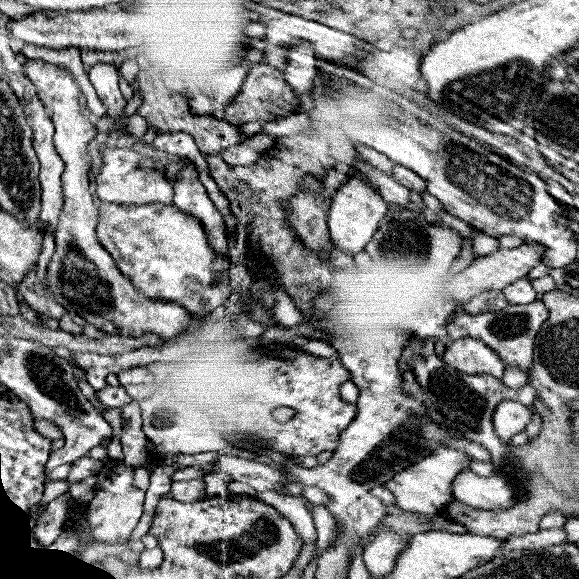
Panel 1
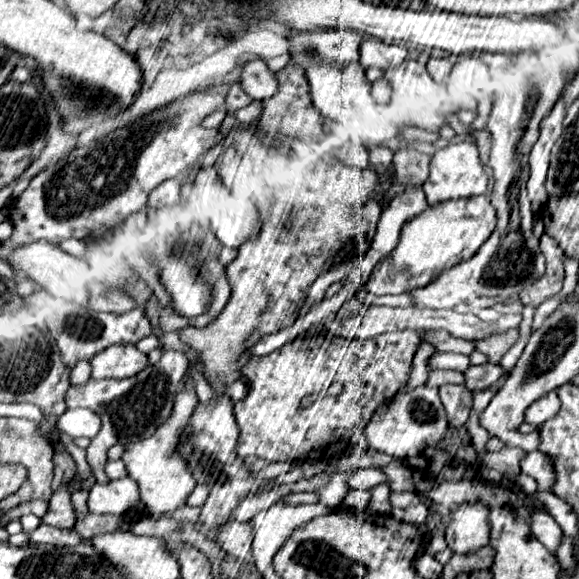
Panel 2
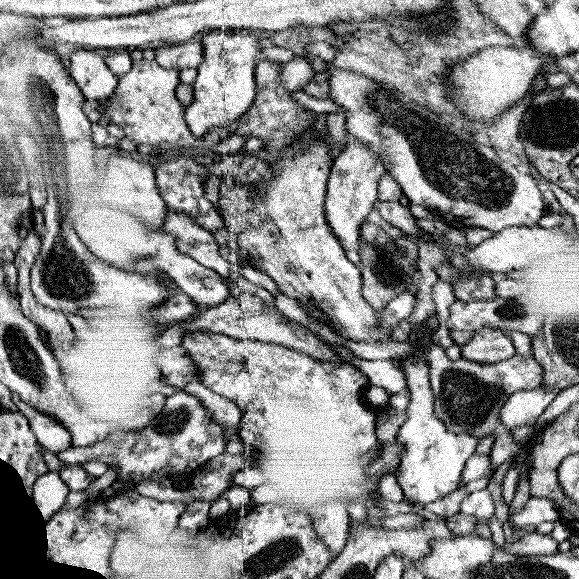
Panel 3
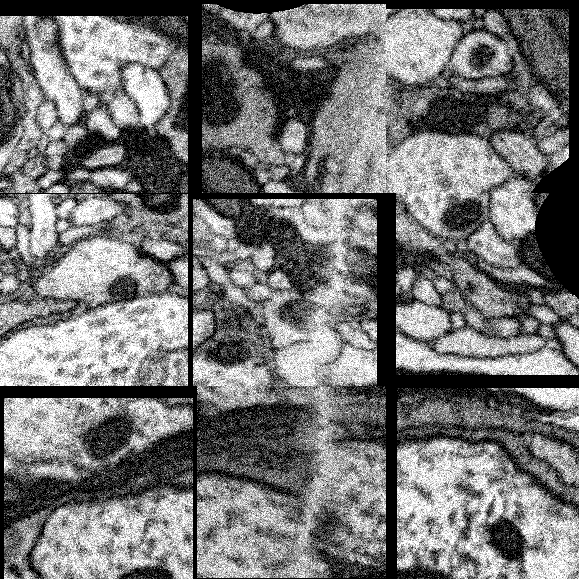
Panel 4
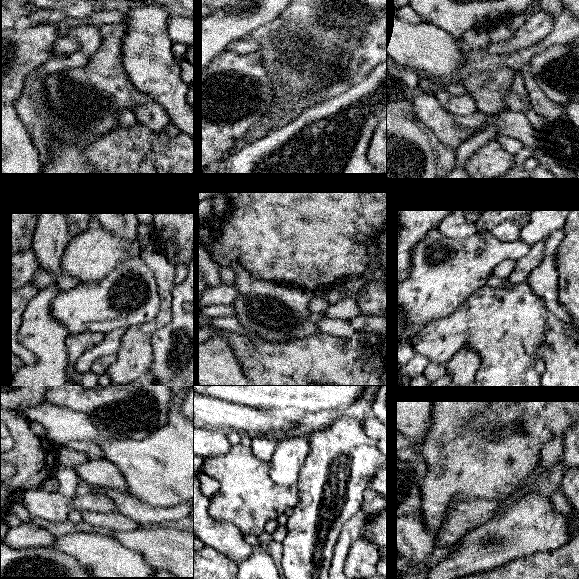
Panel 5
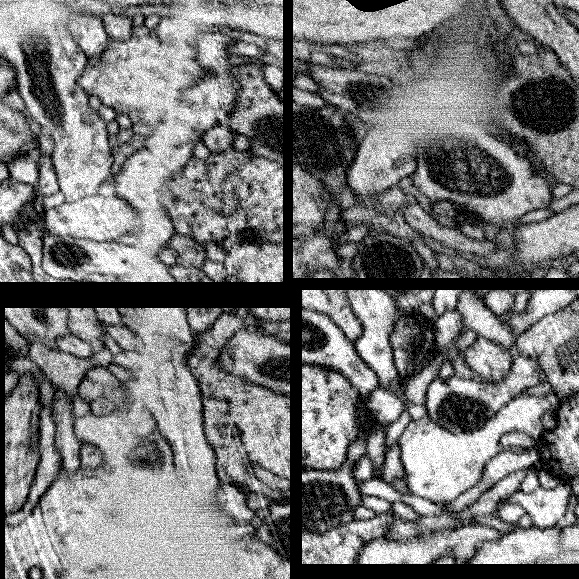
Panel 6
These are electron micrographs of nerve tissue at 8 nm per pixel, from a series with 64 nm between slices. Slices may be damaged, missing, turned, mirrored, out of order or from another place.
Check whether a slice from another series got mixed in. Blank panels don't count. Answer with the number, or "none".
4

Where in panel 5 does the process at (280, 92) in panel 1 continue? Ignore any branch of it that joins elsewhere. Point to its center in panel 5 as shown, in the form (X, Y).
(92, 98)

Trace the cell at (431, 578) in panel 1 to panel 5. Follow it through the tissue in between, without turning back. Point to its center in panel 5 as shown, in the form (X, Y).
(109, 562)

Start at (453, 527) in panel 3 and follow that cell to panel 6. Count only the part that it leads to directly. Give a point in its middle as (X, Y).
(510, 514)

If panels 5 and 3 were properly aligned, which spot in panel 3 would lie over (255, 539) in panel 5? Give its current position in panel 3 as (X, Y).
(134, 150)

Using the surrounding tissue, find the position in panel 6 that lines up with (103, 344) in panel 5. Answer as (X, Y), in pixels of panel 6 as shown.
(117, 318)

